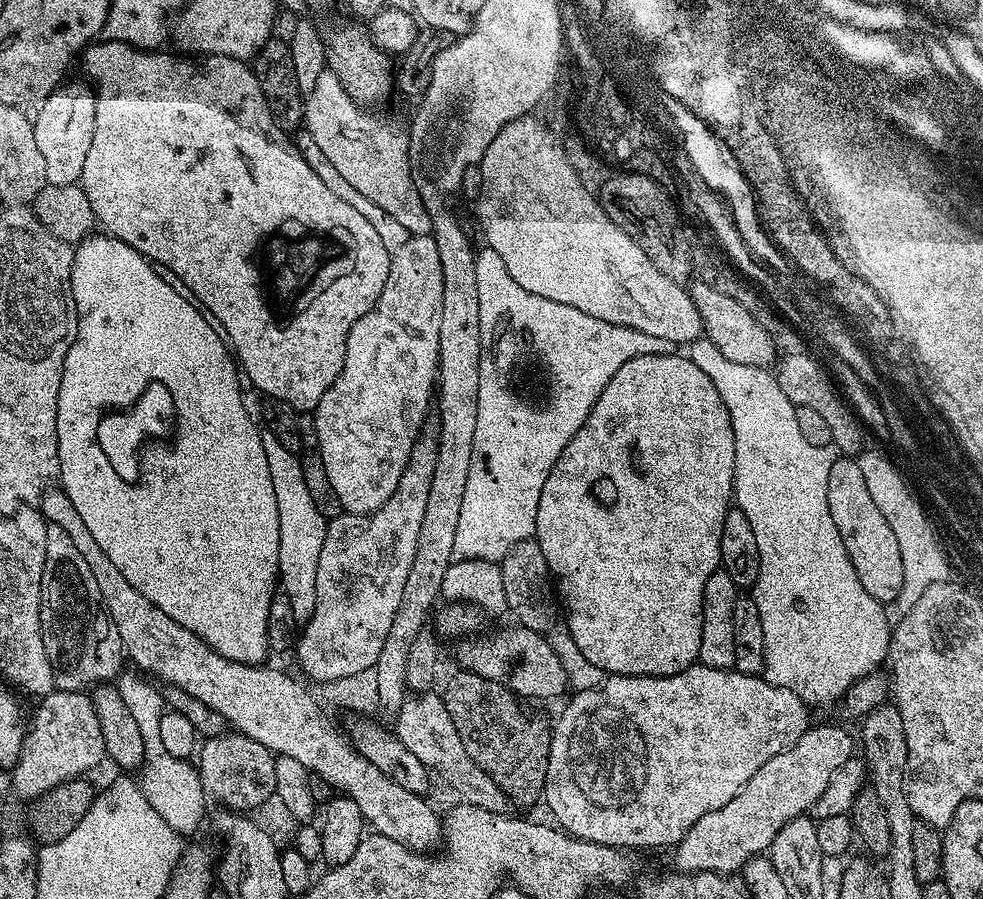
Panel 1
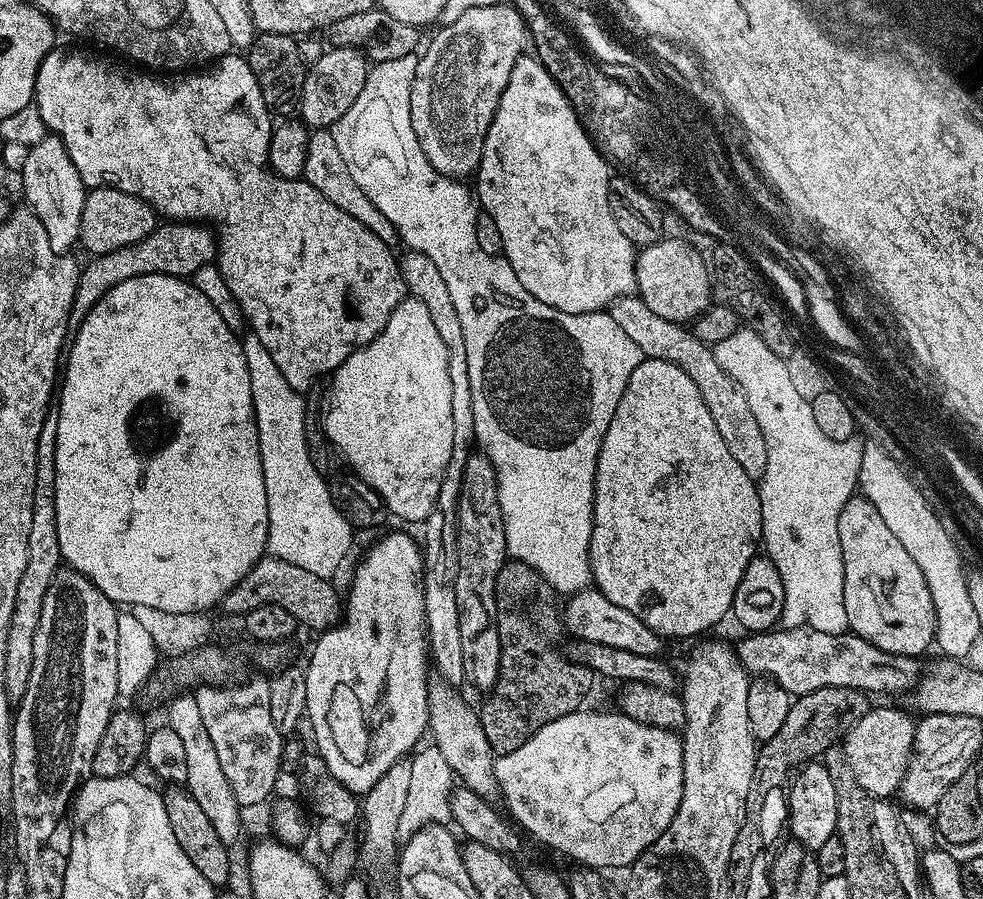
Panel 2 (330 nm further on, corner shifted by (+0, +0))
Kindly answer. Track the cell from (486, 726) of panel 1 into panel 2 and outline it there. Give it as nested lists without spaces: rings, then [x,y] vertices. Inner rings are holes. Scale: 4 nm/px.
[[[506,562],[502,570],[498,570],[495,619],[500,625],[500,673],[496,685],[487,693],[488,701],[478,708],[482,730],[493,753],[503,754],[518,750],[518,746],[522,746],[522,742],[530,739],[542,726],[577,711],[583,705],[580,703],[583,702],[584,695],[592,688],[594,674],[589,668],[578,666],[561,653],[560,657],[552,649],[556,627],[559,629],[562,624],[555,598],[557,599],[554,590],[530,566],[519,562]]]

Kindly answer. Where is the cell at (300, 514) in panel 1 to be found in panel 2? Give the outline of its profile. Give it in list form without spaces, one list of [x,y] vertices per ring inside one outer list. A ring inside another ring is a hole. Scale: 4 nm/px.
[[[254,335],[245,336],[242,340],[244,357],[250,370],[252,411],[256,414],[262,478],[266,482],[267,551],[279,560],[328,580],[339,570],[344,555],[351,550],[354,529],[334,506],[328,480],[320,477],[317,461],[308,452],[304,433],[306,401],[300,397],[303,395],[282,378],[282,370],[274,366],[274,358],[270,358],[262,342],[258,342]]]

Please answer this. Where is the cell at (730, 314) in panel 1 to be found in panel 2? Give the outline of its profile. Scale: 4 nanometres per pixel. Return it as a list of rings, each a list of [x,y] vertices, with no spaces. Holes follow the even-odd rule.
[[[662,238],[657,244],[639,249],[636,258],[636,292],[640,299],[654,310],[654,314],[667,320],[692,322],[708,312],[710,303],[710,277],[708,267],[699,251],[684,240]]]

